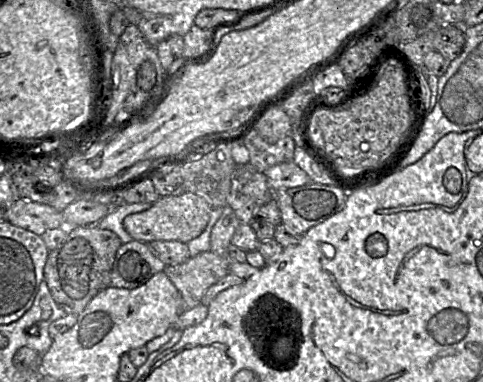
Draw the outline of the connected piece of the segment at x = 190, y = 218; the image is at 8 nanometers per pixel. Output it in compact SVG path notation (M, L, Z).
M192 192L163 196L148 210L127 215L123 220L123 227L134 240L141 242L180 241L187 243L205 230L210 218L211 208L203 197Z

